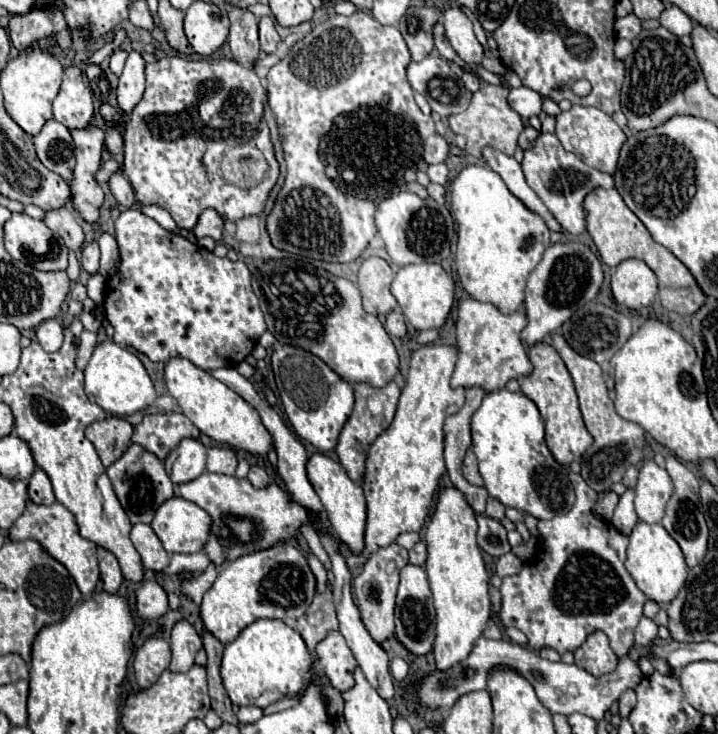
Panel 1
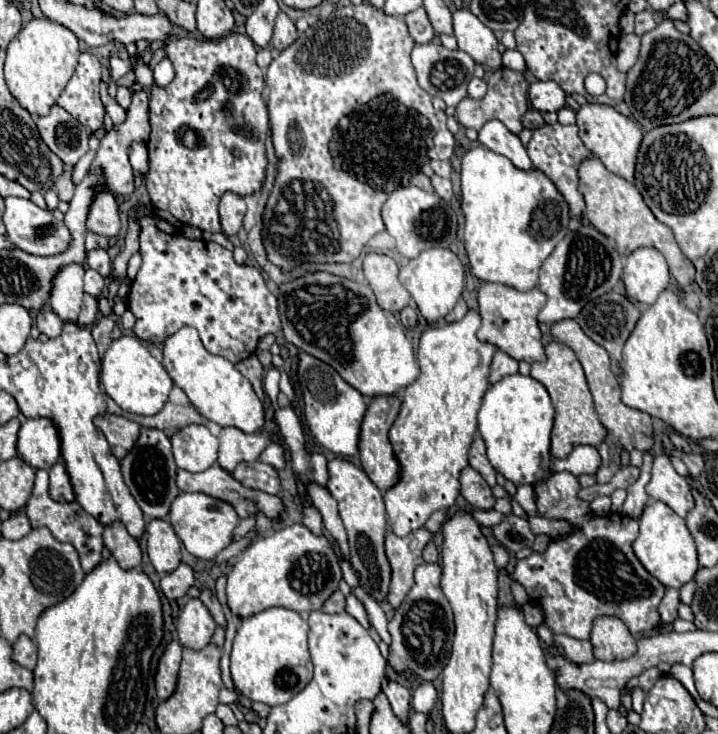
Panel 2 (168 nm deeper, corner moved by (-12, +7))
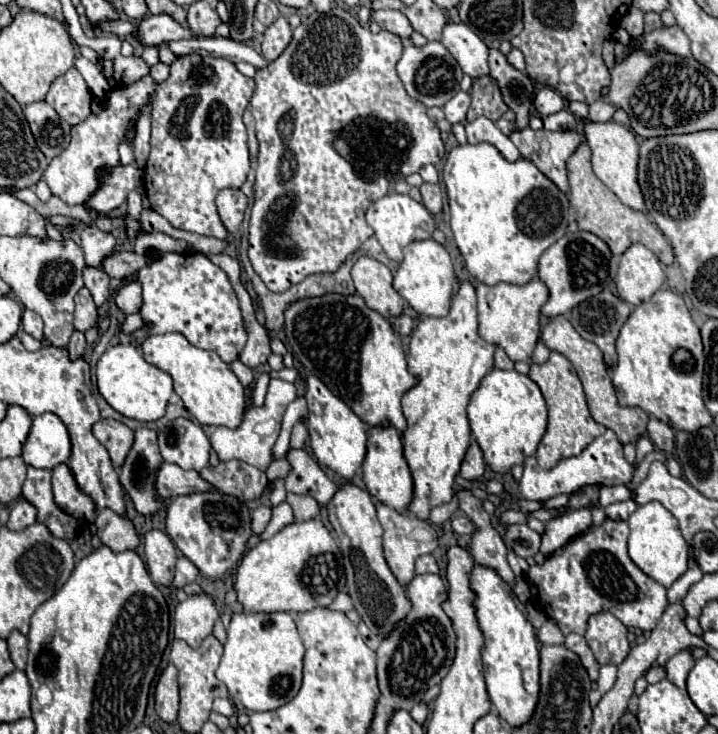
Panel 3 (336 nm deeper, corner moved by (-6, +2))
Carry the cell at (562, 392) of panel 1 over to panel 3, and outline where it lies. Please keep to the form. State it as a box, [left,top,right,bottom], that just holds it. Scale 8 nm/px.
[528,351,606,469]

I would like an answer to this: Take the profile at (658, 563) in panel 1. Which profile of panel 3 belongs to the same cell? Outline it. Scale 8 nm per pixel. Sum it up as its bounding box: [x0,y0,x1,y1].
[628,501,688,589]

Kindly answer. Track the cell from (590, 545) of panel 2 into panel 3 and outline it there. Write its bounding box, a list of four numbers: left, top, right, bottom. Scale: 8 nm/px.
[528,519,668,635]

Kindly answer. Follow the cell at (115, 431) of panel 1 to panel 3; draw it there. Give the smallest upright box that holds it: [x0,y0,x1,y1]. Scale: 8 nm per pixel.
[94,419,134,469]

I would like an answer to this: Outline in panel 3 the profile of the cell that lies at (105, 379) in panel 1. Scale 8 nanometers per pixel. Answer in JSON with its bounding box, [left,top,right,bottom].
[96,345,172,421]

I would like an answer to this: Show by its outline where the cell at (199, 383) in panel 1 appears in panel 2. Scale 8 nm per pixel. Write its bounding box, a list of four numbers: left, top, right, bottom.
[162,326,264,432]

